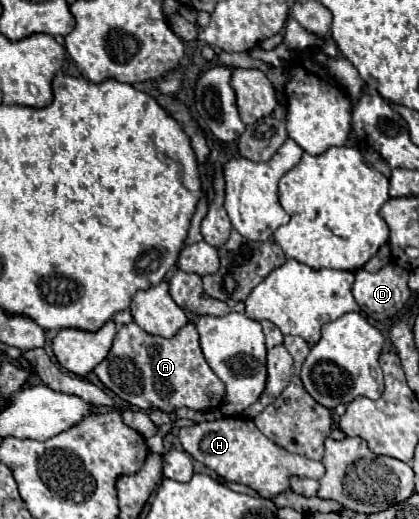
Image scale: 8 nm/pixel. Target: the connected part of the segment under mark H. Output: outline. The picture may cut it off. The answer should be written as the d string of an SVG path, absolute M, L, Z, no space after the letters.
M244 416L220 418L214 422L196 422L194 426L180 428L178 440L194 460L202 462L220 478L228 482L246 484L258 490L264 498L272 498L280 492L290 490L288 486L290 476L308 476L318 480L324 474L322 462L286 452L284 448L276 446L272 440L262 436L262 432L254 426L254 422Z

